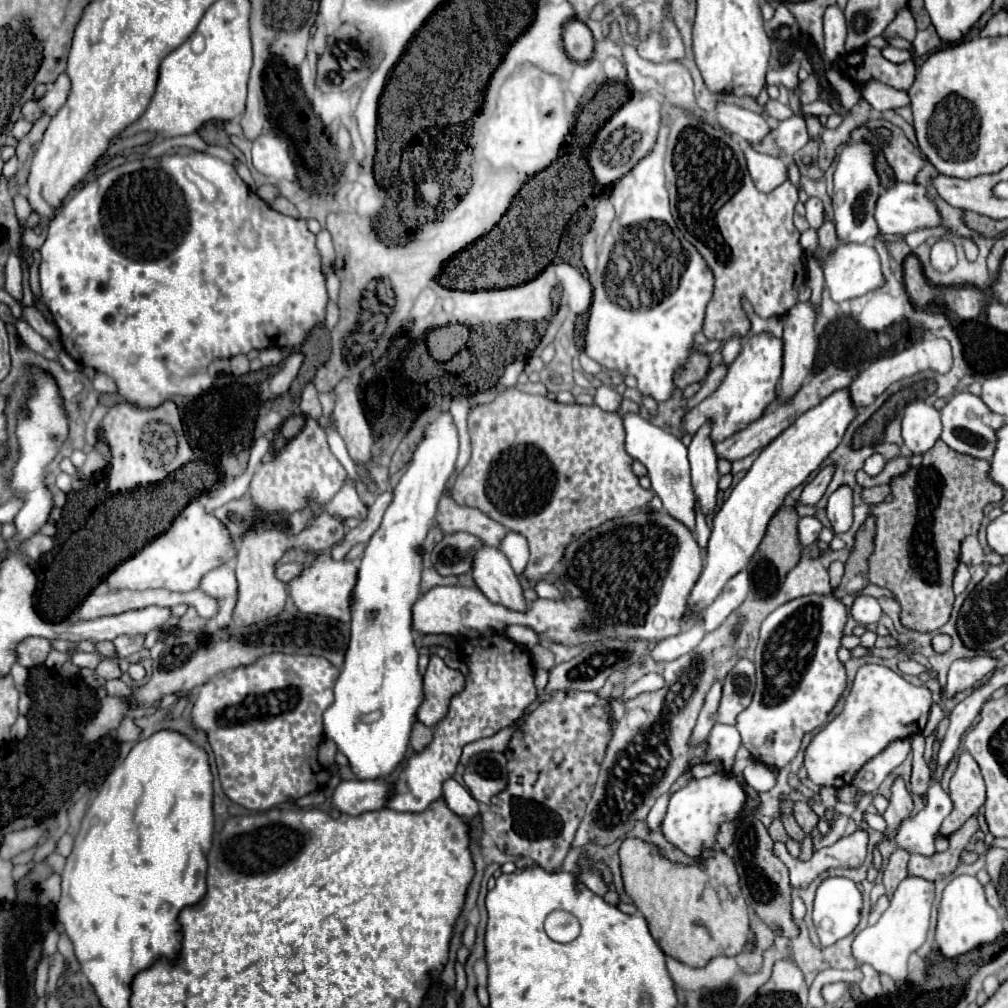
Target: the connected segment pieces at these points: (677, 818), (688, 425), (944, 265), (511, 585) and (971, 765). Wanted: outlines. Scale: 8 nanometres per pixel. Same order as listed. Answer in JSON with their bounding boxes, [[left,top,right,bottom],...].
[[662,772,744,858],[684,332,782,442],[930,238,958,272],[472,542,528,612],[938,752,986,838]]

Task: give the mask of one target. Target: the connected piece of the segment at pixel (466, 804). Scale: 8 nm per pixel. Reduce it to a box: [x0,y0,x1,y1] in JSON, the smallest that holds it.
[442,778,478,818]

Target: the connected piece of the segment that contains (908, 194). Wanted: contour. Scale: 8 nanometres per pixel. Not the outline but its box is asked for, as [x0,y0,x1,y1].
[874,182,940,236]

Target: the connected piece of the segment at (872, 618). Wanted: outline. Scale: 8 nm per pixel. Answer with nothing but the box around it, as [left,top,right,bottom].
[850,596,882,626]

